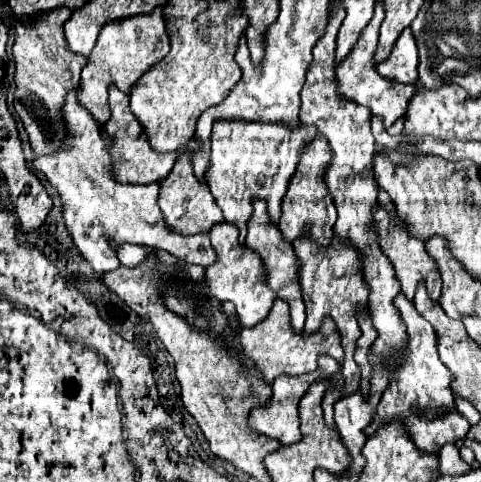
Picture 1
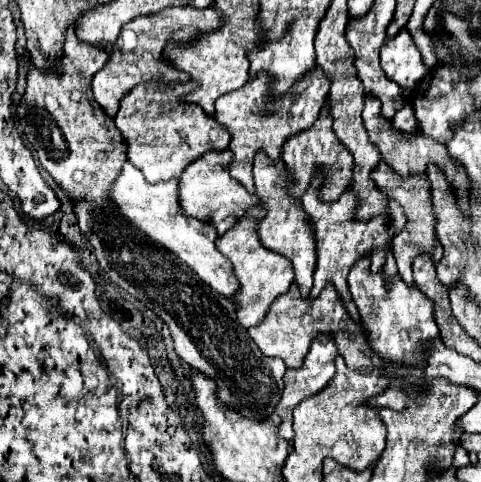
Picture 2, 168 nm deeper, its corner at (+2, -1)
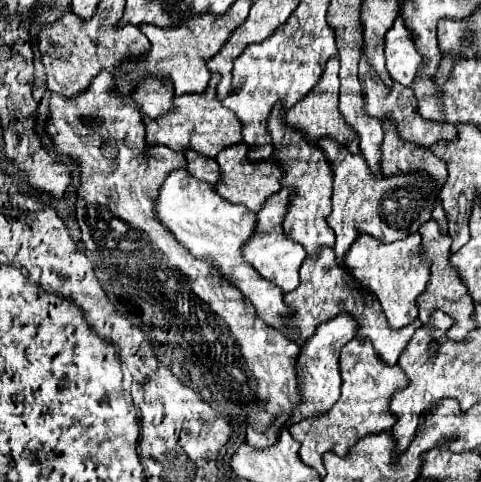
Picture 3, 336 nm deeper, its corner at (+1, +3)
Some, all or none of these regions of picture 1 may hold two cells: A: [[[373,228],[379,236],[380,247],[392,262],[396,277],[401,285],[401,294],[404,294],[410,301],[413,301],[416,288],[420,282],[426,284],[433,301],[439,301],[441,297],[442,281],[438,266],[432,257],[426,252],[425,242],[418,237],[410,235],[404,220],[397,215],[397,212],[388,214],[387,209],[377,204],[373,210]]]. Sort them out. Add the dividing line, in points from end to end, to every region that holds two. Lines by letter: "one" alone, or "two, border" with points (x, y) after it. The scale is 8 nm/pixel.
A: one

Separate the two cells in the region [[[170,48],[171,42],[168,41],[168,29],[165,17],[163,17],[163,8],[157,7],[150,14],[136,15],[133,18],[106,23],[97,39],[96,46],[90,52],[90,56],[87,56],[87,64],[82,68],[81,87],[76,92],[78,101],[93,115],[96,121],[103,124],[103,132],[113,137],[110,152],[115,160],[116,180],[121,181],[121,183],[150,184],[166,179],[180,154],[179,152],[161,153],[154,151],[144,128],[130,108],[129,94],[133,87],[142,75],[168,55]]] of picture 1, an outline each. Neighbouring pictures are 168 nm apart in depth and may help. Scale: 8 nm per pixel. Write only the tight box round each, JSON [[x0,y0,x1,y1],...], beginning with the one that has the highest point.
[[76,7,171,124],[103,85,179,184]]

